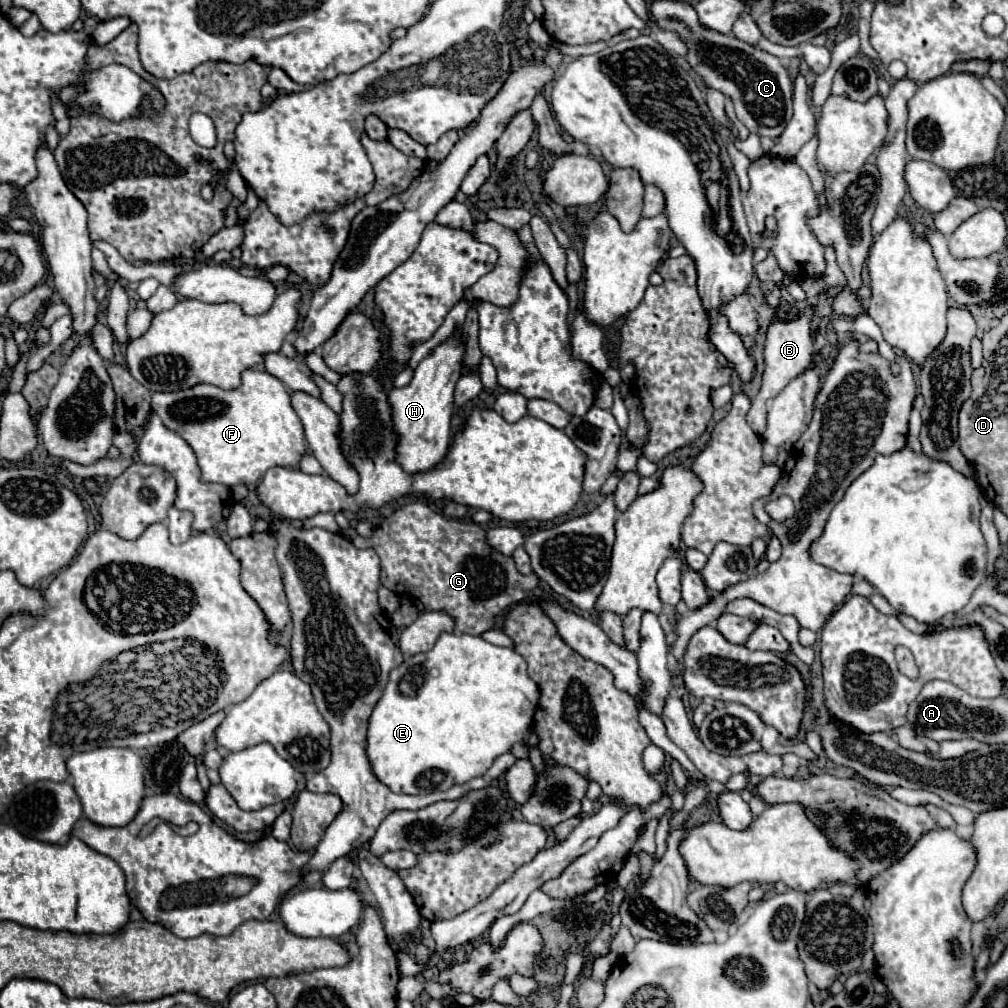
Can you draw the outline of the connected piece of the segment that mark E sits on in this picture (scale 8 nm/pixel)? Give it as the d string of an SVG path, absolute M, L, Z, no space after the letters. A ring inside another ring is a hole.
M441 634L439 640L435 642L435 646L429 652L421 652L417 656L411 656L399 668L391 670L389 684L387 684L383 696L379 698L375 710L373 710L371 718L369 718L369 724L367 724L367 758L371 762L371 770L379 778L379 782L383 782L385 786L389 786L393 792L411 794L411 796L429 794L429 792L443 792L443 790L449 790L451 786L461 786L465 782L471 782L473 778L483 776L491 768L493 760L497 756L509 752L515 742L523 742L525 732L531 726L533 710L537 706L537 700L539 700L537 684L529 678L529 674L527 674L527 662L523 660L521 654L517 654L511 648L489 644L481 636L471 636L471 634Z

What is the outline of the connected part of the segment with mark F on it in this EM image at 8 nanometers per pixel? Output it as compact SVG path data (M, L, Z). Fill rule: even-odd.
M255 368L243 372L243 384L237 390L211 390L211 386L199 384L177 392L155 392L151 408L169 430L177 432L193 448L203 482L219 482L225 486L253 484L273 466L297 466L301 454L307 450L301 420L289 404L289 392L281 380Z

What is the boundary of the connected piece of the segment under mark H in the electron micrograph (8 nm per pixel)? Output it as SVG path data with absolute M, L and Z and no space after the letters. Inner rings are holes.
M457 326L455 334L437 344L427 358L419 362L411 382L403 388L389 390L389 402L393 406L393 422L399 434L397 462L405 472L421 472L433 468L447 452L451 438L453 416L453 392L459 376L463 374L463 336Z

